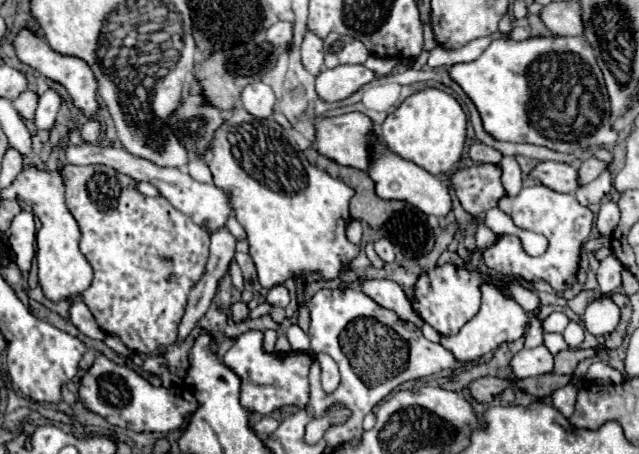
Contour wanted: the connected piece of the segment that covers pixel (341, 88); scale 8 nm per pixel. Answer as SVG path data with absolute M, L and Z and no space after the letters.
M336 66L320 72L316 76L316 92L326 102L338 102L360 90L364 84L372 82L376 74L366 66Z

